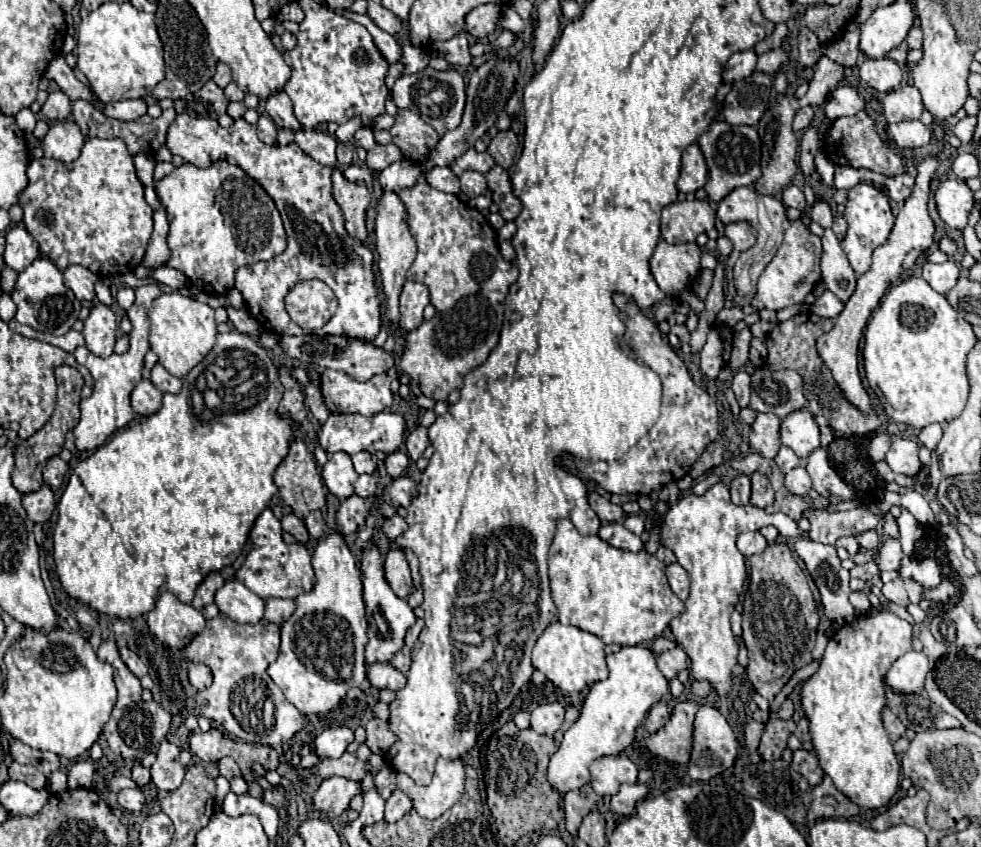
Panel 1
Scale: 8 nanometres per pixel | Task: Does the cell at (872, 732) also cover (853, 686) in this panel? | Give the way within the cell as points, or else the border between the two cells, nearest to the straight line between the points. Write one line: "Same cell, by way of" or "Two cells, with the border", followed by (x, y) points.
Same cell, by way of (859, 722)

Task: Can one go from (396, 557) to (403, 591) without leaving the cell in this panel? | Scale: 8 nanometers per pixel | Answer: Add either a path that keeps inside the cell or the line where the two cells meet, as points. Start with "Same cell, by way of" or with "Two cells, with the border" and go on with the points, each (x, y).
Same cell, by way of (398, 574)

